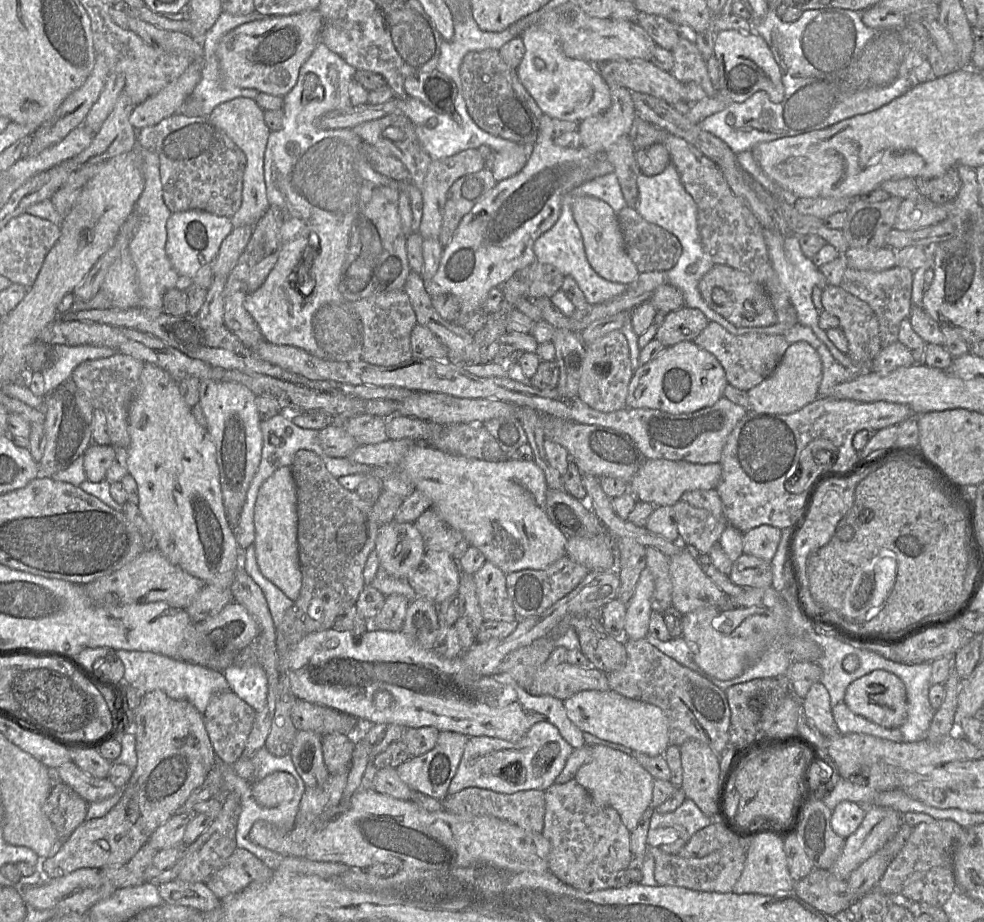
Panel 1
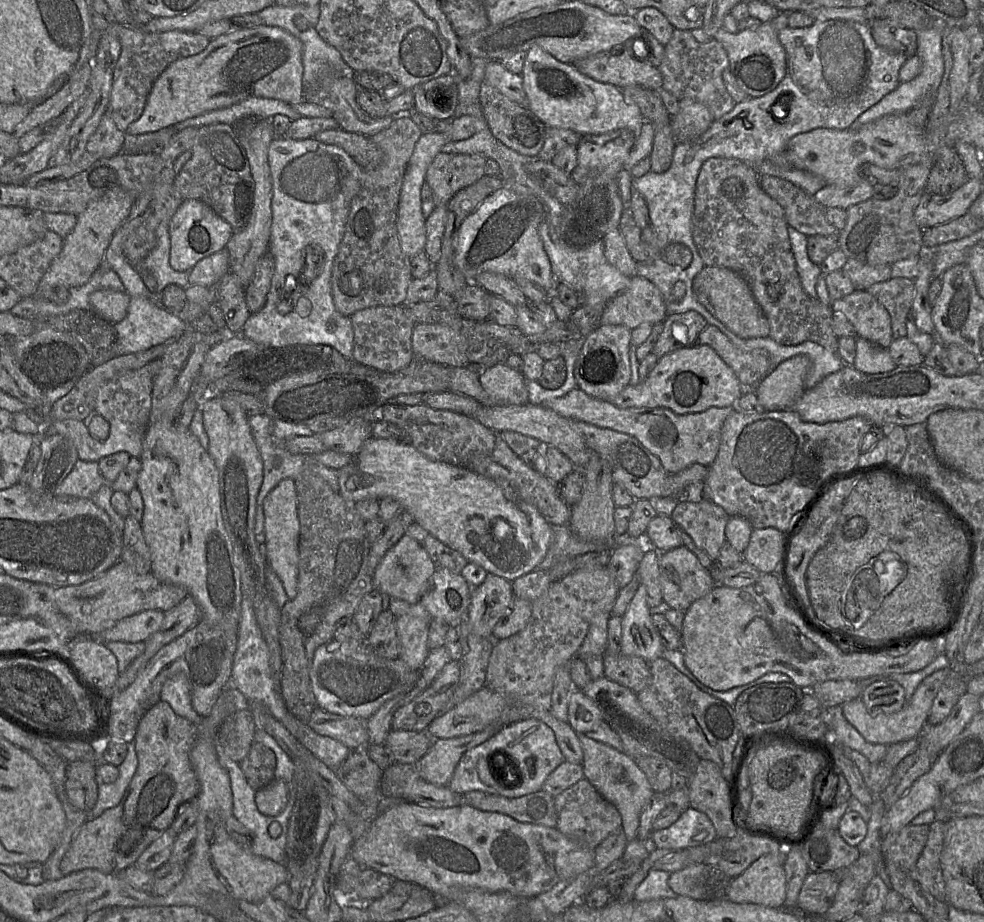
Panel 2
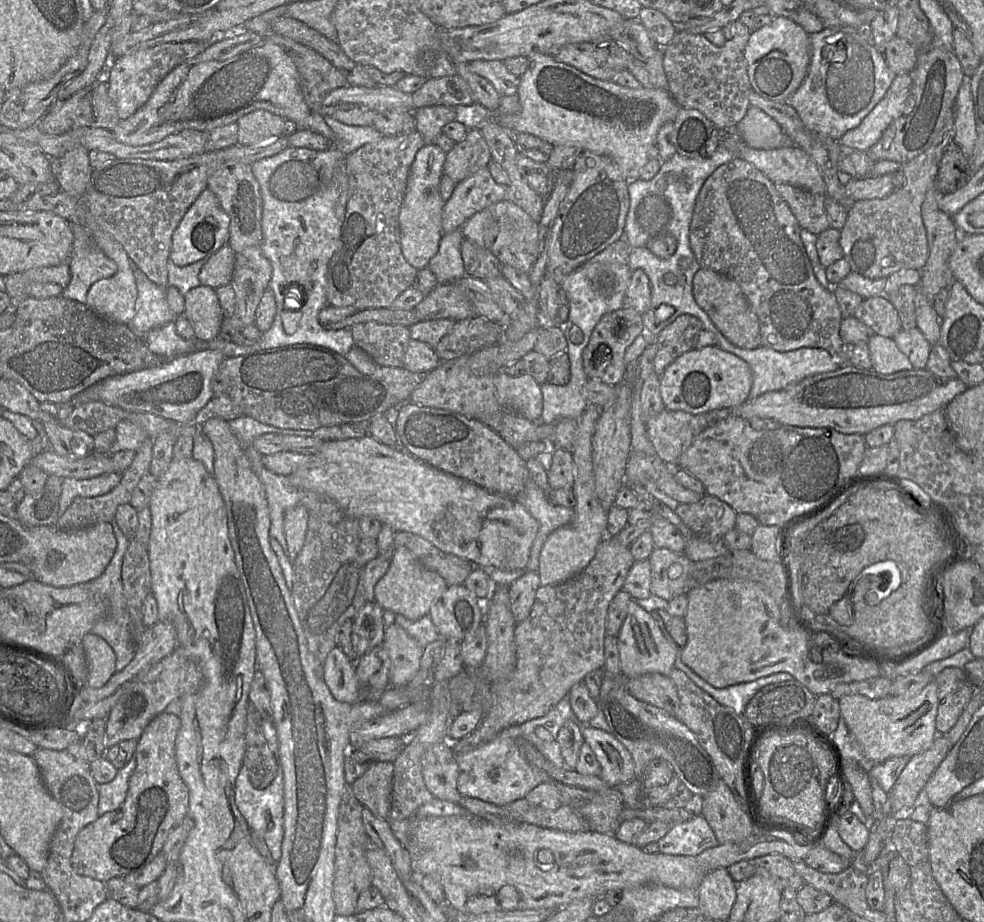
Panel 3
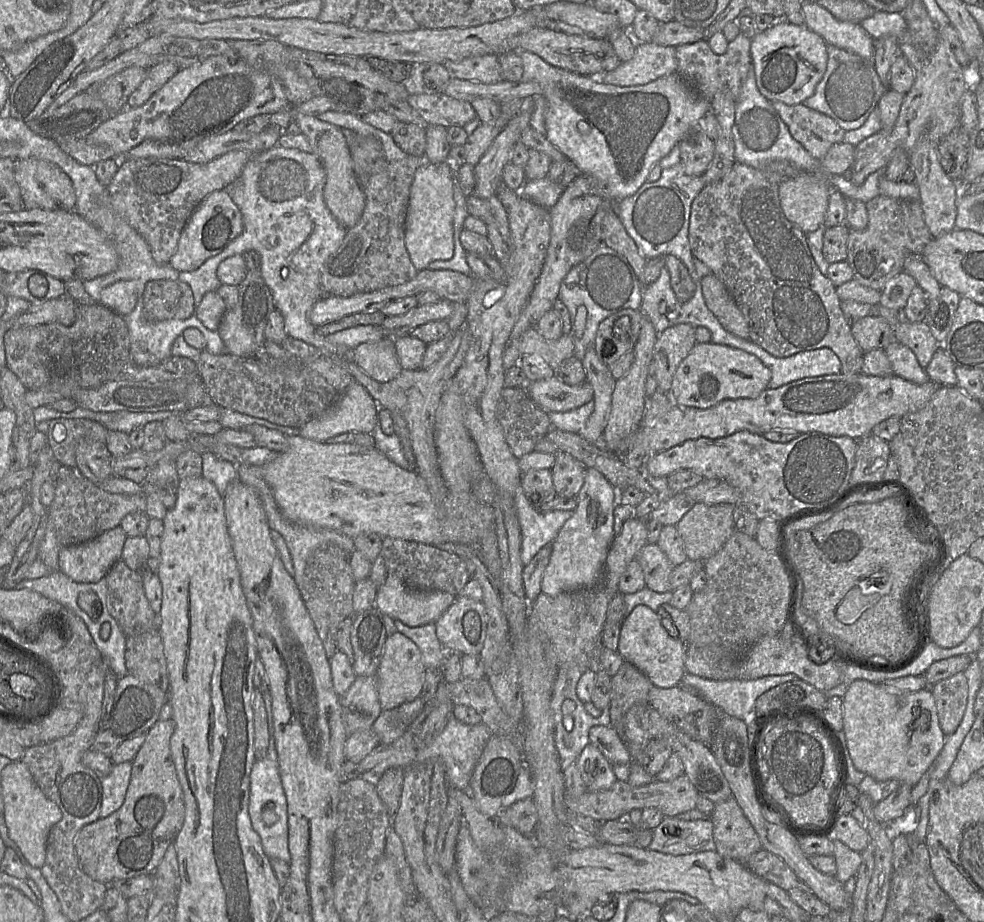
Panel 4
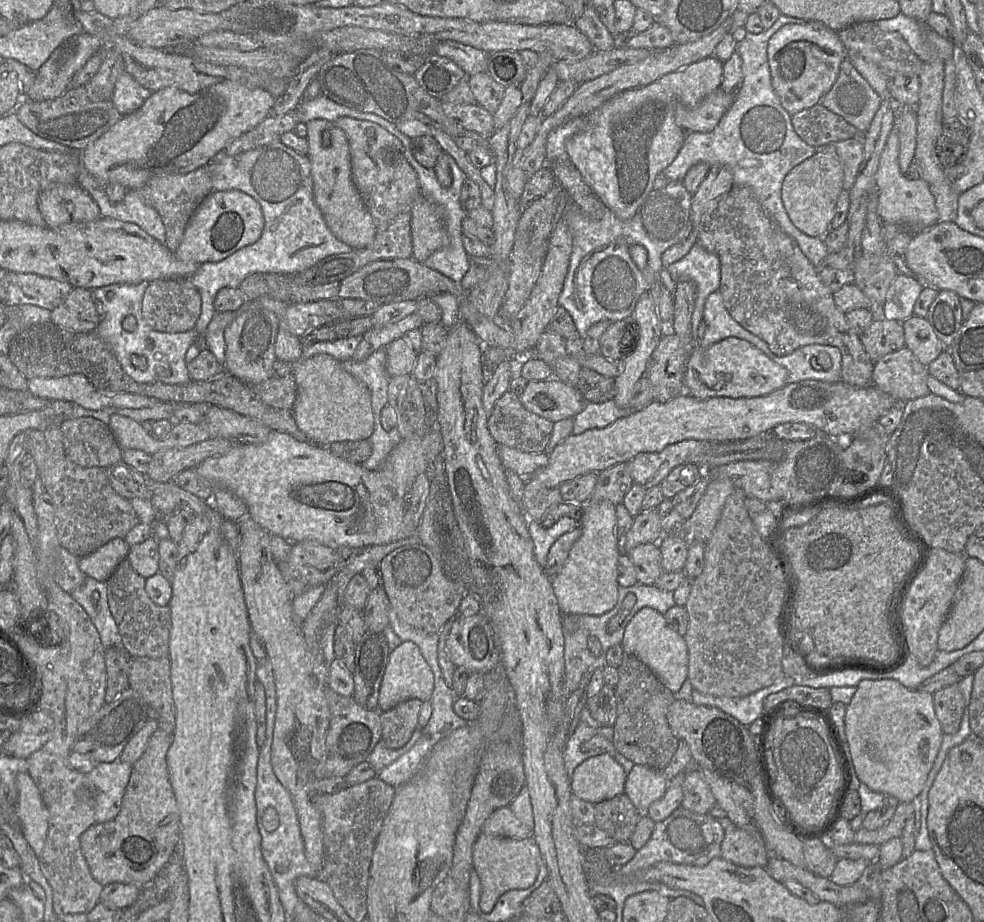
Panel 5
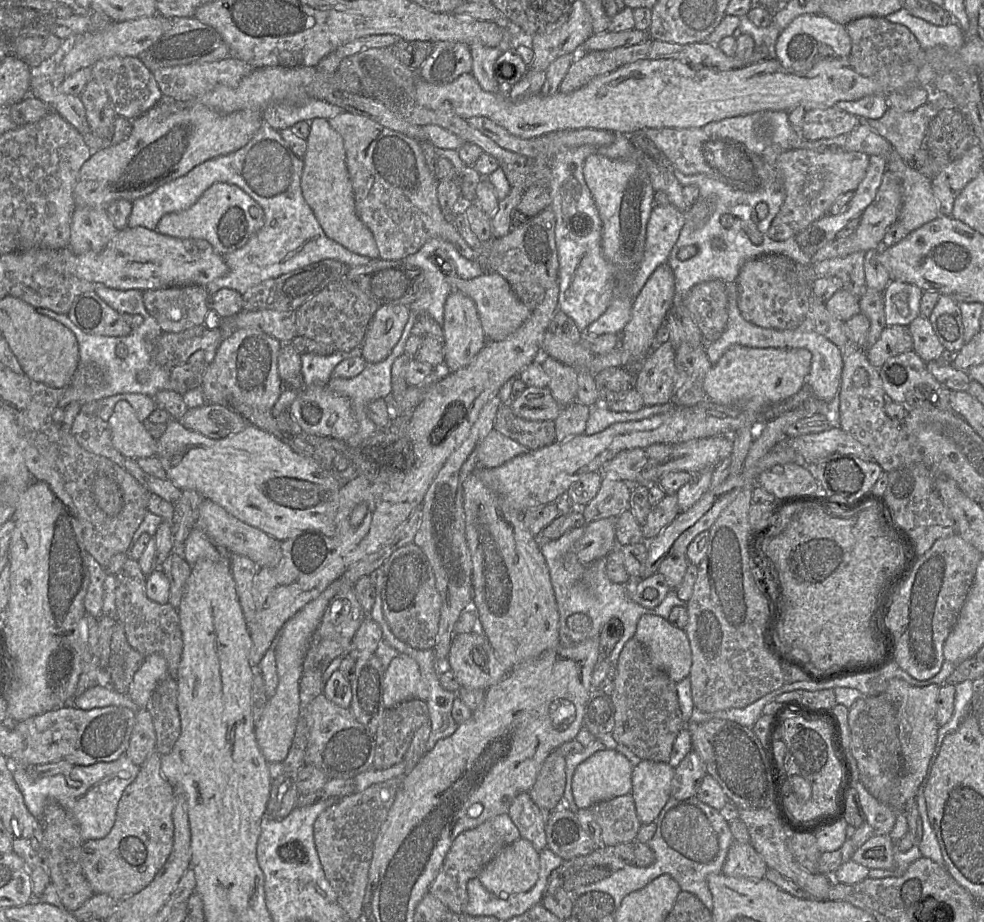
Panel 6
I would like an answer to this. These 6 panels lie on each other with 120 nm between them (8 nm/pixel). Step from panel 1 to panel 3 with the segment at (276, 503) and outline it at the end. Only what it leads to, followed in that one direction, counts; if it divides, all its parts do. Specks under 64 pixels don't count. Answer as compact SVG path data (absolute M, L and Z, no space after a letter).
M299 504L285 511L284 533L287 543L286 554L293 563L302 549L307 534L308 513L306 508Z

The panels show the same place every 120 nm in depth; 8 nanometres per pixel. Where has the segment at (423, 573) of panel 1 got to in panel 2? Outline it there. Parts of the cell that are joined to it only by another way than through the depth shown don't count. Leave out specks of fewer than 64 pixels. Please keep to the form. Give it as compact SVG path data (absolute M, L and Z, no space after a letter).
M436 567L420 602L431 619L459 627L468 615L471 586L461 574Z

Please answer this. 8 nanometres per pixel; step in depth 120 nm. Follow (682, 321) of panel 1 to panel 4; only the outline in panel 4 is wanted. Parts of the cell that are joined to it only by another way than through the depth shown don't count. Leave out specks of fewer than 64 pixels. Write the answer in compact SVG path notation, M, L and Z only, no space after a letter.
M687 323L669 327L658 336L653 360L660 391L669 394L677 368L695 344L696 327Z

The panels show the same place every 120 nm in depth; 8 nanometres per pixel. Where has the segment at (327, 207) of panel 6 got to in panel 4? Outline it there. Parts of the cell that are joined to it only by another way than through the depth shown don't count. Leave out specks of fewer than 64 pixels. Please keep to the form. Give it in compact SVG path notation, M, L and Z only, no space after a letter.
M294 109L293 121L296 122L301 132L307 137L312 153L322 163L326 182L323 196L332 215L346 230L354 227L360 220L365 208L365 195L354 173L353 161L342 128L318 119L316 116L306 115Z

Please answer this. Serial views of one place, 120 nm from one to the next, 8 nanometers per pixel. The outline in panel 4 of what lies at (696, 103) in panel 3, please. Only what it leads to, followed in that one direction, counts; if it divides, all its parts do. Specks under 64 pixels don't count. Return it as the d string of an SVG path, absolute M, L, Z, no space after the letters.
M740 32L733 41L729 42L726 52L722 55L714 53L705 39L691 44L678 45L675 47L676 73L695 92L710 103L715 94L725 88L732 91L737 103L742 84L751 68L750 44L751 39Z

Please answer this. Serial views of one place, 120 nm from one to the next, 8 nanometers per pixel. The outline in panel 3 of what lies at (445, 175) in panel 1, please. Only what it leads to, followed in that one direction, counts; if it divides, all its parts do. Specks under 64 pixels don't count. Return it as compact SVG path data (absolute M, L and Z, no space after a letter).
M472 128L467 130L465 137L460 142L455 143L455 146L446 153L443 175L450 177L455 184L458 184L480 169L488 166L490 162L490 149L481 130L479 128Z

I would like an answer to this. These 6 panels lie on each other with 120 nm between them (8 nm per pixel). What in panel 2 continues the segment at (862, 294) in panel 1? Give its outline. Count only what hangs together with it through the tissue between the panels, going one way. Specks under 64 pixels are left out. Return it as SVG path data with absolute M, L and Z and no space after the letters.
M902 277L890 278L871 285L866 291L888 311L893 339L905 337L907 317L915 295L914 280Z

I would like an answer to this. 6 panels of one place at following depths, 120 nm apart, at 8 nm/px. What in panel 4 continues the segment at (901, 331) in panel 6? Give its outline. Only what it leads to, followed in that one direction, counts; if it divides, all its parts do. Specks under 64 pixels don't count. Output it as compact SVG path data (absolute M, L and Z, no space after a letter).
M870 315L851 325L851 332L861 350L885 349L894 340L894 329L884 318Z

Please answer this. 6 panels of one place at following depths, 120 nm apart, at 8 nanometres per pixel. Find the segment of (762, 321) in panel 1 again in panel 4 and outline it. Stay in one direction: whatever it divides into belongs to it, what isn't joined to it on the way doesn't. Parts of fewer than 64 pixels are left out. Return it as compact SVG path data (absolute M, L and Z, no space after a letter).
M710 273L702 277L700 283L706 306L724 329L740 338L749 339L749 324L723 282Z

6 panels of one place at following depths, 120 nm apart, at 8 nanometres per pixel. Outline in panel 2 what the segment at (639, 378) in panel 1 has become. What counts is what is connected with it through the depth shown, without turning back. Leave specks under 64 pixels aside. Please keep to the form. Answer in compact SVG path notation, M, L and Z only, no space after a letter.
M691 345L659 358L656 366L644 381L635 386L628 385L616 396L608 399L608 401L619 408L662 407L668 408L676 414L688 414L701 413L711 407L736 406L742 393L743 387L734 371L714 349L708 345Z

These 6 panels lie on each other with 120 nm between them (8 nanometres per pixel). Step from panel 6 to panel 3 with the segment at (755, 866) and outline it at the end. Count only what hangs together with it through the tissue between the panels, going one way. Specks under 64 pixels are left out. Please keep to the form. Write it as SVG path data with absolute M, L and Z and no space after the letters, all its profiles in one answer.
M721 778L717 786L703 796L702 816L719 844L744 840L756 830Z

